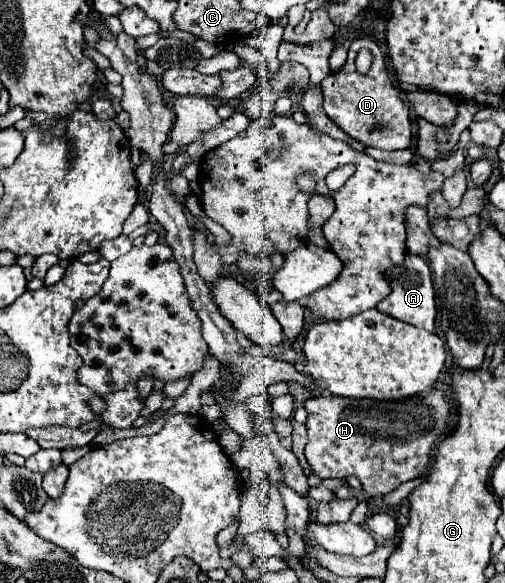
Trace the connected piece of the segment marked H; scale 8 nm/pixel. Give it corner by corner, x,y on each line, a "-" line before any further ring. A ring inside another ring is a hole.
432,389
422,397
412,397
406,401
372,401
372,399
346,399
334,395
318,395
318,397
310,397
304,403
304,409
308,413
308,419
304,423
308,431
308,443
304,453
312,471
322,479
324,477
346,479
354,475
362,481
364,493
372,499
394,491
398,485
406,481
426,475
428,465
432,461
430,453
448,427
448,415
452,405
444,397
444,391

